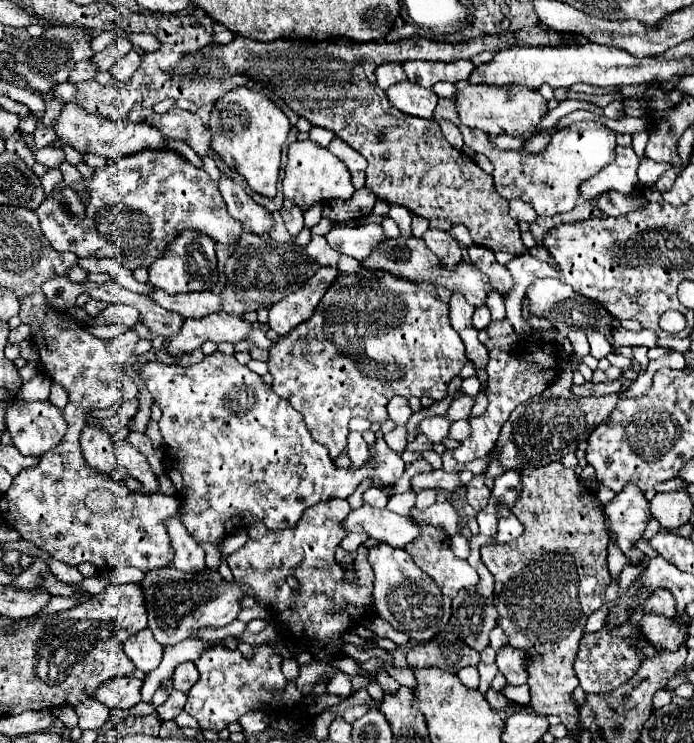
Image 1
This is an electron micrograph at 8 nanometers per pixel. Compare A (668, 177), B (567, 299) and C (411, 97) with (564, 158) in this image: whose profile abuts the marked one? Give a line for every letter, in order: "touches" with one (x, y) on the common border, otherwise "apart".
A: apart
B: apart
C: touches (435, 108)

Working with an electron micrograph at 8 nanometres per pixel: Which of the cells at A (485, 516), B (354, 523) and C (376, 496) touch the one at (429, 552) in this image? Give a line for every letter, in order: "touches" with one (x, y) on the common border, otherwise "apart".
A: apart
B: touches (416, 537)
C: apart

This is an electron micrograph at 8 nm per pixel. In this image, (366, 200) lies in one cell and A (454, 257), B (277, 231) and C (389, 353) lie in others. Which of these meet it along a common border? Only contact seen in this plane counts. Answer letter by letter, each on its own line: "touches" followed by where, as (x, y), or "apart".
A: apart
B: apart
C: apart

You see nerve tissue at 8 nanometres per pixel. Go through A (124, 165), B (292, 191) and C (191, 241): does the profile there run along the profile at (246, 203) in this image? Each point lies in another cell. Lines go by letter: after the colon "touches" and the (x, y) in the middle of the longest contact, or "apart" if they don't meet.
A: touches (228, 211)
B: apart
C: apart

